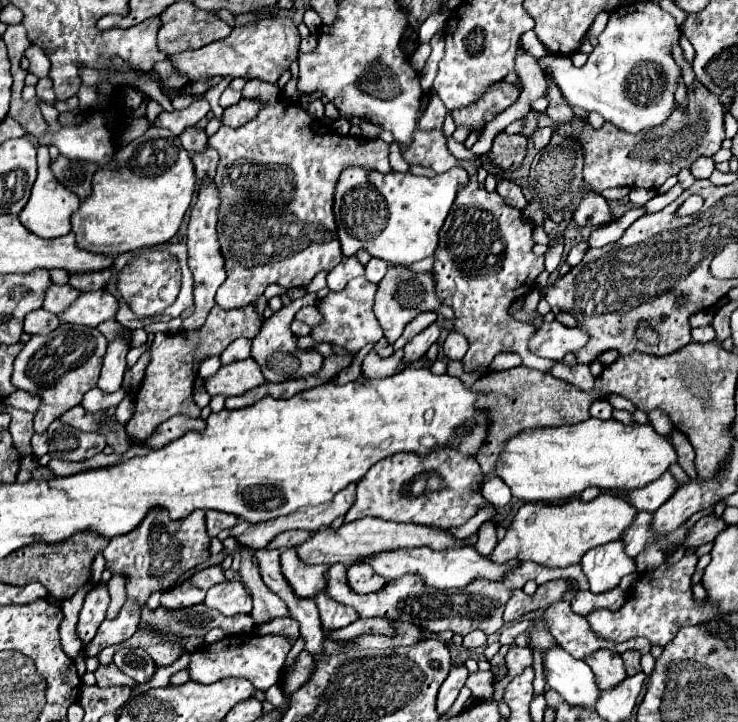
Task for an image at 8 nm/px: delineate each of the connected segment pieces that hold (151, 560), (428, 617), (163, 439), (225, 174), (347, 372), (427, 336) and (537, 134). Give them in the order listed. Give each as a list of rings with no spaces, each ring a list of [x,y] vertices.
[[[154,507],[148,511],[148,515],[142,519],[142,523],[136,529],[132,529],[128,535],[118,535],[118,537],[110,539],[110,543],[102,551],[102,555],[106,557],[106,567],[110,571],[126,575],[128,601],[126,601],[126,607],[120,611],[120,615],[114,621],[104,621],[100,625],[92,643],[86,645],[88,657],[98,655],[108,645],[118,645],[118,643],[128,641],[138,629],[140,605],[146,603],[148,595],[154,591],[170,589],[182,573],[186,573],[188,569],[196,567],[198,563],[208,559],[210,537],[206,535],[204,513],[206,513],[204,509],[196,509],[186,519],[174,521],[168,517],[168,511],[164,507]]]
[[[526,561],[508,579],[504,579],[504,583],[488,583],[488,581],[478,579],[478,583],[470,583],[464,591],[452,591],[452,589],[424,587],[420,583],[420,579],[416,579],[414,575],[406,575],[402,579],[386,583],[378,593],[356,595],[346,585],[346,567],[342,563],[336,563],[336,565],[330,565],[330,569],[326,571],[326,595],[330,595],[332,599],[336,599],[344,605],[354,607],[358,611],[358,617],[386,617],[392,621],[408,621],[408,623],[414,623],[420,629],[432,631],[432,633],[450,629],[456,635],[466,635],[474,629],[482,629],[486,635],[492,635],[504,625],[502,611],[504,611],[504,605],[510,599],[512,591],[522,589],[524,583],[530,579],[534,579],[538,585],[552,581],[552,579],[572,579],[572,581],[578,581],[580,590],[589,589],[589,583],[584,579],[584,573],[580,567],[548,569],[548,567],[540,567],[532,561]]]
[[[176,415],[168,421],[164,421],[154,433],[152,433],[152,439],[148,439],[148,443],[144,445],[150,445],[154,449],[160,449],[160,447],[166,447],[168,443],[176,441],[178,437],[182,437],[184,433],[188,431],[204,431],[206,427],[206,421],[204,419],[192,419],[192,417],[186,417],[186,415]]]
[[[258,79],[246,81],[242,97],[258,97],[264,109],[248,121],[246,125],[232,129],[220,127],[208,137],[210,147],[218,149],[220,163],[214,181],[220,189],[220,247],[226,261],[226,281],[216,293],[216,303],[220,307],[244,307],[262,295],[266,285],[278,283],[282,287],[304,287],[312,277],[326,269],[330,271],[340,263],[342,249],[336,235],[334,221],[334,191],[340,173],[348,167],[374,169],[378,173],[392,171],[390,167],[390,145],[382,139],[354,139],[340,135],[330,127],[318,125],[304,109],[298,105],[284,105],[280,99],[280,87],[270,83],[260,83]]]
[[[370,343],[366,346],[364,346],[355,356],[352,364],[342,370],[339,374],[338,377],[333,377],[331,379],[331,382],[338,383],[340,385],[346,384],[351,381],[356,381],[358,376],[361,375],[361,364],[366,356],[374,347],[375,343]]]
[[[434,321],[432,325],[428,325],[424,331],[420,331],[406,347],[404,347],[404,363],[414,363],[416,359],[420,359],[428,347],[440,337],[440,325],[438,321]]]
[[[540,127],[540,129],[536,129],[536,131],[532,133],[534,147],[536,147],[536,149],[544,149],[544,147],[548,145],[550,137],[552,137],[552,127]]]

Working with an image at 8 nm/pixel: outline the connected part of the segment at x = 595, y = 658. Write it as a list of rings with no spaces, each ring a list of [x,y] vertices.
[[[610,649],[594,651],[592,655],[588,655],[586,663],[592,667],[592,671],[598,679],[598,687],[602,691],[614,689],[628,677],[624,671],[624,665],[622,665],[622,657]]]

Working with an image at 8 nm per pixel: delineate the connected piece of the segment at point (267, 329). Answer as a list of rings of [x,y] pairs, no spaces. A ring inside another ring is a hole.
[[[306,293],[302,299],[284,305],[278,313],[274,313],[270,319],[262,321],[260,333],[252,339],[252,357],[258,361],[258,365],[262,367],[262,373],[268,381],[272,383],[282,383],[286,379],[300,379],[300,377],[308,377],[308,375],[316,375],[322,365],[324,365],[324,357],[314,351],[314,349],[298,349],[296,347],[296,337],[290,331],[290,321],[294,319],[296,311],[304,305],[316,305],[318,299],[314,293]]]

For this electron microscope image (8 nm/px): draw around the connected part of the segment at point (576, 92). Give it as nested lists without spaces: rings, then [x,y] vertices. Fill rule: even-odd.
[[[624,3],[616,11],[610,11],[610,21],[600,33],[598,45],[590,53],[584,67],[576,69],[570,57],[562,55],[544,55],[538,59],[538,65],[544,77],[562,91],[562,97],[568,101],[568,105],[582,107],[588,113],[596,111],[618,129],[636,135],[666,123],[674,111],[674,93],[682,77],[682,67],[672,57],[672,45],[678,41],[680,29],[670,13],[666,13],[654,3]]]

